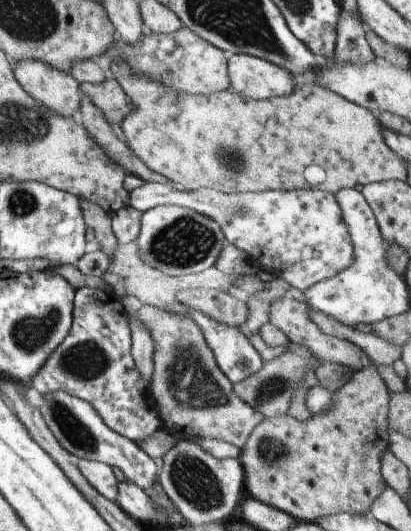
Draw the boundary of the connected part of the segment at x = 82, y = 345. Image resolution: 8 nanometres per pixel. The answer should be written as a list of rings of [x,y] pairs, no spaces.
[[[79,287],[74,290],[72,320],[67,335],[53,349],[51,355],[47,357],[47,361],[41,365],[41,369],[33,375],[30,384],[41,394],[45,394],[47,391],[65,391],[77,399],[91,403],[91,407],[99,415],[99,419],[111,431],[137,444],[139,441],[151,437],[153,433],[159,433],[162,423],[158,418],[155,401],[151,397],[151,390],[147,389],[147,381],[135,371],[130,345],[129,323],[127,323],[125,312],[118,298],[101,289]]]

